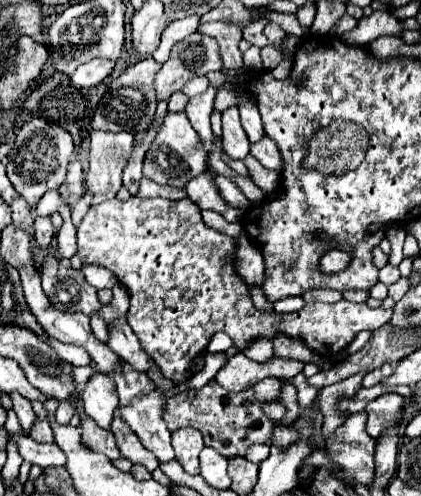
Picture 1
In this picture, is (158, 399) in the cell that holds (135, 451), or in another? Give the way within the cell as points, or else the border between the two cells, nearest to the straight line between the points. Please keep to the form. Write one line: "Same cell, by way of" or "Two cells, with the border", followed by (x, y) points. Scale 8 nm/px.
Two cells, with the border (117, 412), (133, 429), (133, 432), (137, 434), (141, 444), (155, 454), (160, 463)

